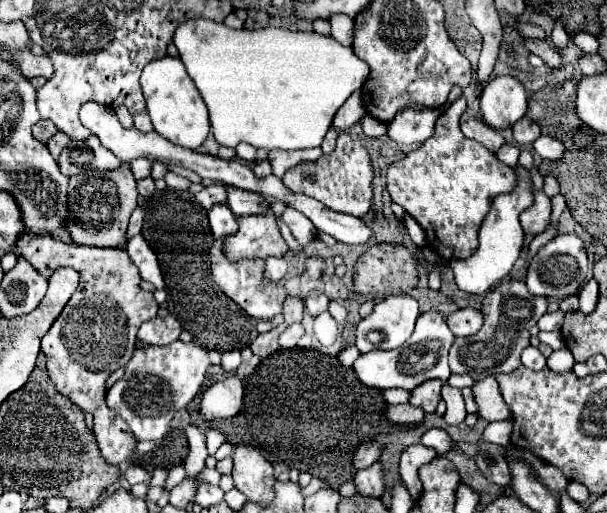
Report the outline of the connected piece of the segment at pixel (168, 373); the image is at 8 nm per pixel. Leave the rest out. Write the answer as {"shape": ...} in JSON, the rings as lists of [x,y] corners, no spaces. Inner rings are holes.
{"shape":[[[173,341],[169,345],[147,345],[133,353],[125,367],[125,375],[109,389],[107,407],[123,417],[131,427],[137,441],[161,441],[173,419],[173,413],[187,407],[187,403],[199,393],[205,371],[209,367],[207,349],[183,341]]]}

